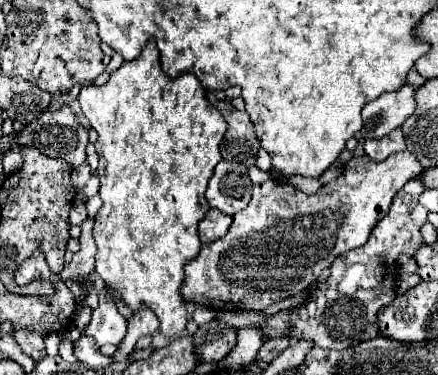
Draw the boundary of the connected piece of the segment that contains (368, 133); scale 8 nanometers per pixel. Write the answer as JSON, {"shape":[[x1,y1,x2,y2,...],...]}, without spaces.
{"shape":[[404,85,400,91,380,95,372,103,366,103,362,107,362,135,364,139,380,139,388,135,392,129,400,127,408,115,412,115,414,107,414,91,416,87]]}

